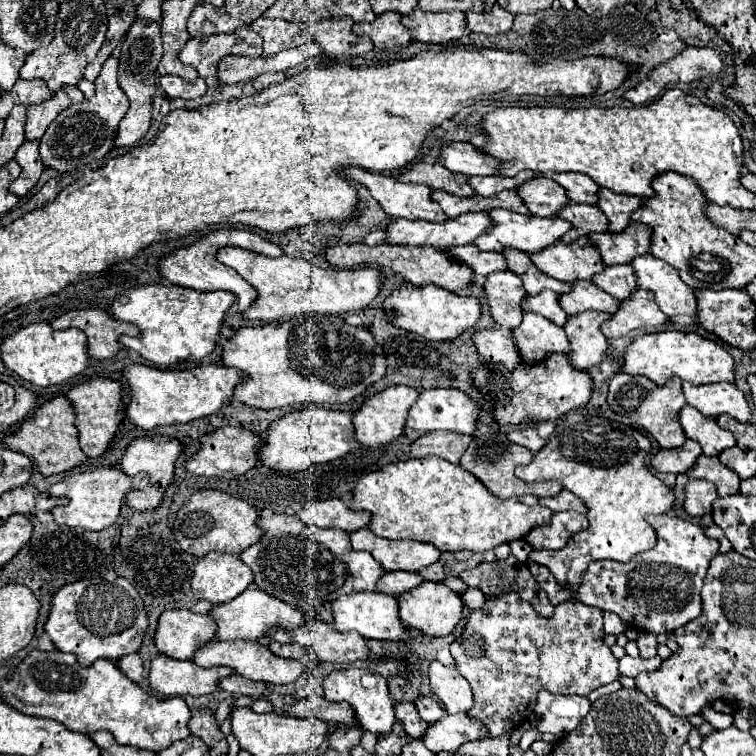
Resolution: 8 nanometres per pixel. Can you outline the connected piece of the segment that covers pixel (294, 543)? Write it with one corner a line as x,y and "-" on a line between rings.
283,514
261,520
261,528
265,528
263,538
245,550
241,554
241,560
253,570
255,584
261,590
291,606
305,606
305,602
311,606
321,602
335,602
339,596
345,596
351,592
375,592
377,580
385,574
381,564
369,552
353,550
349,542
349,534
343,530
307,526
299,518
283,516

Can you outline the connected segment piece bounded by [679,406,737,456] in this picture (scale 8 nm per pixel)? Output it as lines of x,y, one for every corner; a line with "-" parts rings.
685,406
679,414
679,422
687,438
701,444
705,456
719,456
723,450
737,444
735,436
729,430
723,430
715,418
703,416
697,408

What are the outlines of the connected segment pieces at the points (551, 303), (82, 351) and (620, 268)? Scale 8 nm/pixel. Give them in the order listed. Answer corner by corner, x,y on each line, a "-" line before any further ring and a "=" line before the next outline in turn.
545,290
537,296
529,296
521,302
521,308
525,312
537,312
545,318
549,318
553,324
557,326
563,326
567,322
567,312
561,310
561,304
559,304
559,294
553,292
553,290
=
31,324
3,340
1,358
19,378
35,386
55,386
83,374
89,368
89,344
87,336
77,328
53,330
51,324
=
631,264
607,266
605,272
601,272
601,276
593,276
593,282
605,292
609,292
613,298
617,298
619,302
629,300
631,294
639,288
637,274

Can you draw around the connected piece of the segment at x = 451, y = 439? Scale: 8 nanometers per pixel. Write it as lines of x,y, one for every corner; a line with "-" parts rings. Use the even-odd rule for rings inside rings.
431,432
417,438
411,444
409,458
439,456
451,464
459,464
459,458
463,456
469,442
471,442
471,436
461,436
455,432

